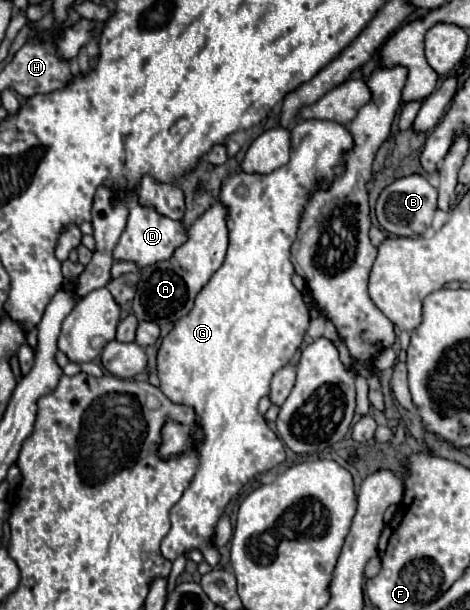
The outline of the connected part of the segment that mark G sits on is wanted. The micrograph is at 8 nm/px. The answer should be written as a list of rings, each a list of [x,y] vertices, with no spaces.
[[[301,120],[291,128],[291,156],[285,166],[269,174],[235,172],[221,184],[219,202],[227,208],[229,228],[225,260],[195,298],[193,310],[163,338],[157,354],[159,388],[175,404],[193,406],[199,414],[199,426],[205,432],[205,442],[199,446],[199,468],[195,478],[183,492],[183,498],[171,508],[171,530],[161,544],[161,552],[167,560],[175,560],[179,554],[199,548],[205,560],[211,566],[217,566],[219,552],[211,544],[217,520],[231,496],[239,492],[251,476],[271,470],[285,460],[283,442],[267,428],[265,418],[257,412],[257,404],[261,396],[269,392],[271,376],[289,364],[309,326],[309,308],[303,302],[303,294],[291,282],[291,276],[295,274],[291,244],[295,242],[303,208],[315,190],[327,190],[331,182],[343,174],[345,154],[351,148],[353,136],[347,126],[331,120]]]

